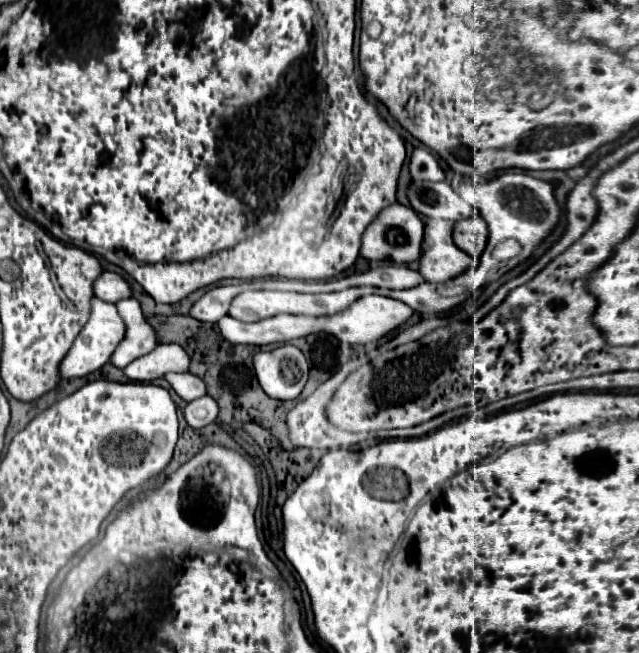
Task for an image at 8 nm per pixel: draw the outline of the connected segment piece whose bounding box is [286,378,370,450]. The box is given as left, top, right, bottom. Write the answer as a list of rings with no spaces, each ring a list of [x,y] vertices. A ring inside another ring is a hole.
[[[332,378],[332,380],[326,380],[324,384],[320,384],[316,388],[316,392],[312,396],[308,396],[306,400],[298,402],[290,412],[288,412],[288,418],[286,418],[286,424],[288,424],[288,430],[290,430],[290,440],[294,446],[304,446],[304,448],[320,448],[320,450],[330,450],[330,448],[348,448],[352,444],[358,444],[360,440],[368,440],[370,434],[356,434],[356,432],[344,432],[336,426],[332,426],[326,418],[326,406],[332,398],[332,394],[336,392],[336,388],[340,386],[340,380]]]

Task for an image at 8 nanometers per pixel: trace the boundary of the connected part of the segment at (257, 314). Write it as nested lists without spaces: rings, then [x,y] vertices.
[[[252,290],[252,292],[240,294],[232,302],[230,316],[240,322],[258,322],[264,318],[272,318],[276,314],[298,314],[298,304],[302,304],[302,294],[296,294],[296,292],[284,292],[284,296],[280,296],[280,292],[276,290]]]

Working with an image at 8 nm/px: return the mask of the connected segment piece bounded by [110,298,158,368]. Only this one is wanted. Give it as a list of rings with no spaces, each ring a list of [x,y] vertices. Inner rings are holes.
[[[136,298],[120,300],[116,302],[116,308],[126,324],[126,336],[112,354],[112,364],[118,368],[126,368],[136,358],[152,352],[158,344],[154,328],[148,324],[148,320],[142,314],[140,302]]]

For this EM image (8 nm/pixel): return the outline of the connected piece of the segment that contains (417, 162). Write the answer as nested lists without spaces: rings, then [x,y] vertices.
[[[416,148],[410,156],[410,178],[412,180],[430,180],[430,182],[442,182],[446,180],[444,170],[440,168],[438,160],[424,148]]]

